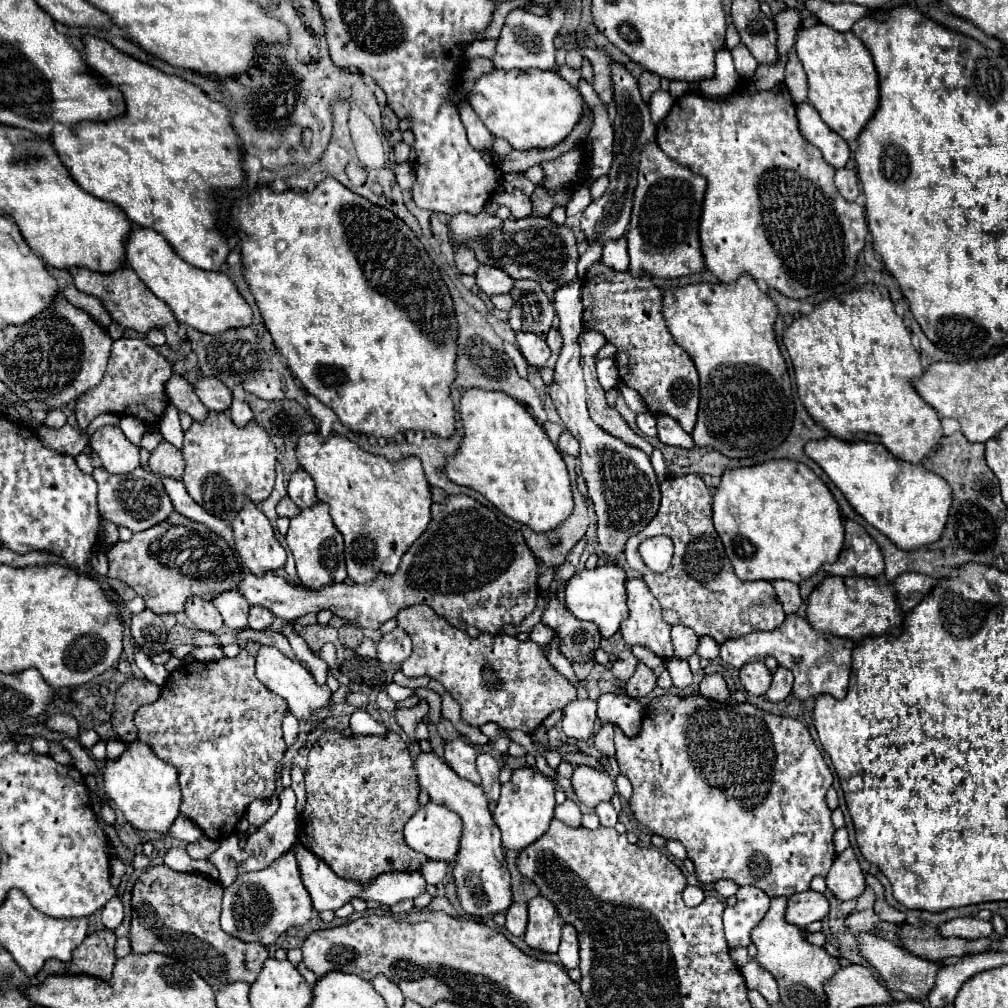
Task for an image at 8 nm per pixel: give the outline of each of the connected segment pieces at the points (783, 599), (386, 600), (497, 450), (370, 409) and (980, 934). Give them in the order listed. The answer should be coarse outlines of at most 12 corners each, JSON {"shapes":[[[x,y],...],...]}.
{"shapes":[[[774,582],[776,596],[786,614],[802,606],[800,590],[794,582]],[[458,494],[396,574],[308,590],[244,572],[250,604],[380,628],[428,604],[498,634],[536,608],[524,536]],[[462,396],[448,478],[534,532],[572,514],[566,464],[520,402]],[[334,178],[232,208],[244,278],[354,432],[450,438],[454,300]],[[954,918],[938,930],[942,936],[968,940],[986,938],[994,932],[990,922]]]}

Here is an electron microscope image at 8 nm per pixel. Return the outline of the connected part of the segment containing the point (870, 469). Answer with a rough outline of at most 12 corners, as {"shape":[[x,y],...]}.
{"shape":[[874,442],[806,454],[900,550],[940,540],[952,488]]}

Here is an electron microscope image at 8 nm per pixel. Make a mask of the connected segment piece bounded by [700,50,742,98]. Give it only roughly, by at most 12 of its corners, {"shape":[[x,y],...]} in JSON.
{"shape":[[730,52],[716,54],[716,76],[702,80],[708,98],[730,96],[742,78]]}

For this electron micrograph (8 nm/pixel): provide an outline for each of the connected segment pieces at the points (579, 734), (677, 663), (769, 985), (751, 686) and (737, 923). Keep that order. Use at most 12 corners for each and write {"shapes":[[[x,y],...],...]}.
{"shapes":[[[574,700],[564,708],[562,730],[576,740],[594,734],[596,702]],[[668,660],[668,672],[676,688],[692,684],[686,660]],[[752,960],[742,966],[746,986],[758,990],[772,1006],[778,984],[766,968]],[[760,660],[740,668],[740,682],[762,696],[772,674]],[[752,886],[724,910],[730,946],[750,946],[750,932],[770,908],[770,896]]]}

